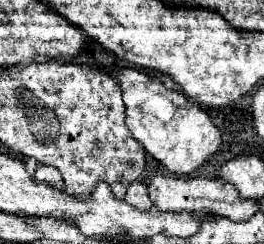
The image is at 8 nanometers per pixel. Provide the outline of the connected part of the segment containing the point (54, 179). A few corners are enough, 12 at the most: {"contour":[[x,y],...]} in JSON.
{"contour":[[40,166],[34,174],[38,184],[56,190],[64,188],[60,172],[54,166]]}

